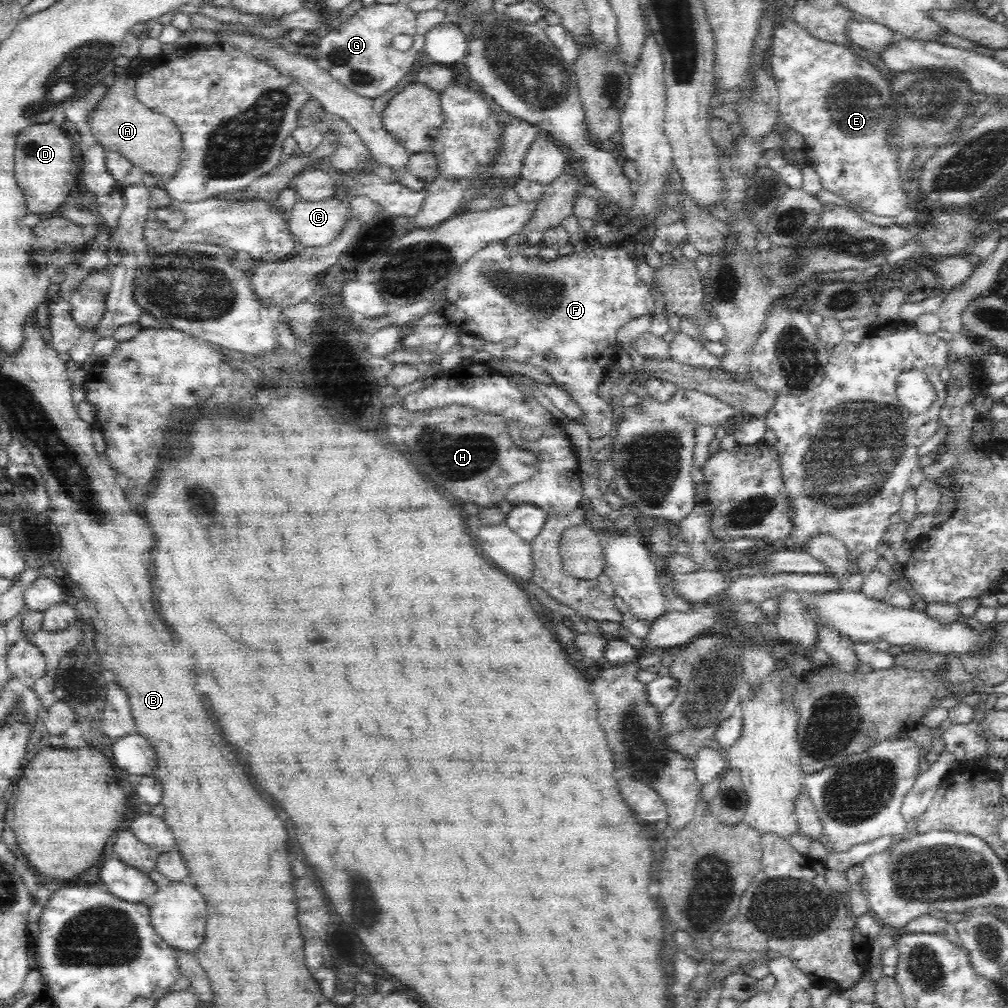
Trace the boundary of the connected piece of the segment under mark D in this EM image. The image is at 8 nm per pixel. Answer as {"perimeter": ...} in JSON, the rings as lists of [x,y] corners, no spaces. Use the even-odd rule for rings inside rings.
{"perimeter":[[[52,121],[26,126],[18,134],[15,142],[16,156],[14,156],[16,180],[26,196],[30,212],[44,216],[45,213],[52,214],[56,208],[63,206],[64,198],[76,184],[76,176],[80,172],[78,166],[74,164],[78,160],[77,154],[72,154],[74,150],[72,146],[74,145],[70,142],[68,134],[64,134],[64,130]]]}

